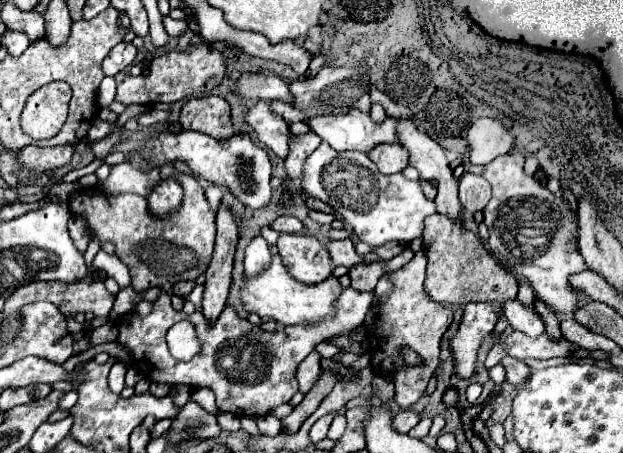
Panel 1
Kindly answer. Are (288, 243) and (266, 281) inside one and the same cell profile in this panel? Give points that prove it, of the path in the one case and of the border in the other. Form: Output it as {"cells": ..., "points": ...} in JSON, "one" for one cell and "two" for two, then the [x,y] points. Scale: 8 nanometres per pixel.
{"cells":"two","points":[[275,249],[278,251],[281,262],[289,271],[289,274],[299,282],[303,282],[303,284],[320,284],[333,276]]}

